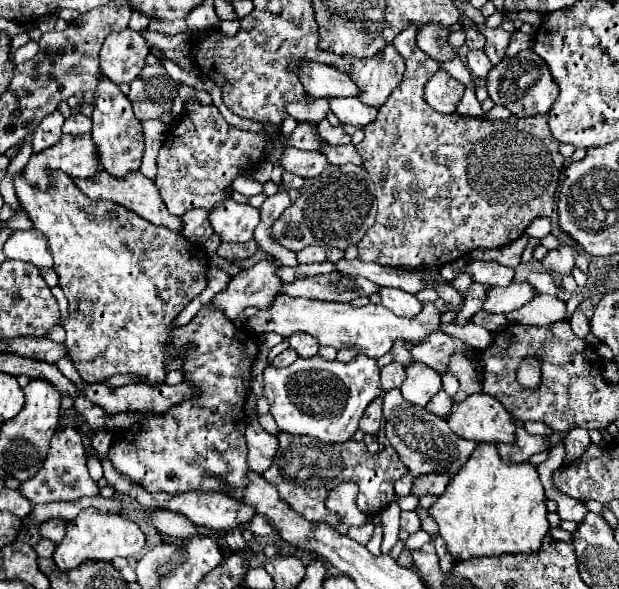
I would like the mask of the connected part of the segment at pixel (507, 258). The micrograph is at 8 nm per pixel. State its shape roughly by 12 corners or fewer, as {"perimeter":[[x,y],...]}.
{"perimeter":[[527,234],[507,246],[473,250],[474,261],[495,260],[515,268],[527,245]]}

